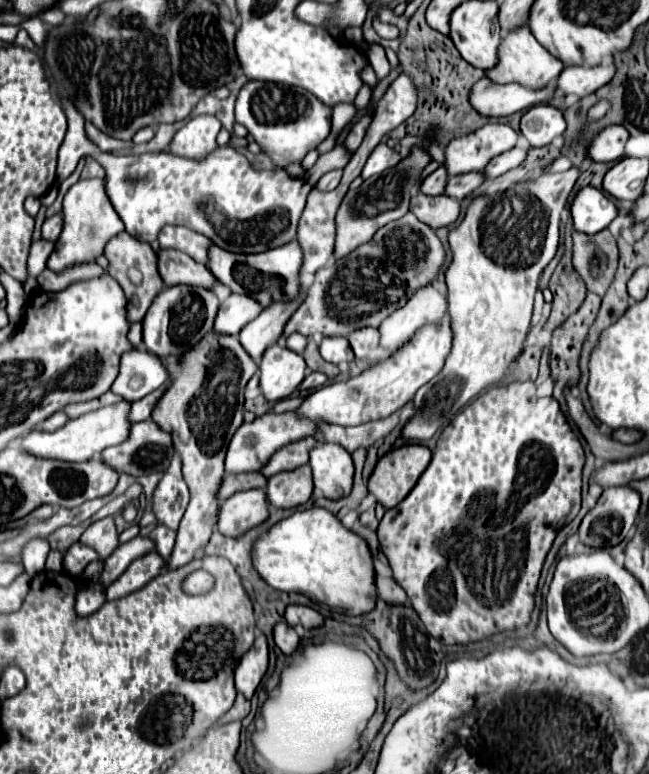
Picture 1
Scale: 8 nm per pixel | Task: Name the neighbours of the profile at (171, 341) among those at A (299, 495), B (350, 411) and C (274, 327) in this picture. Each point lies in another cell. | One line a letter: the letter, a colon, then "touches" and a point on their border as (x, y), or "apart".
A: apart
B: apart
C: apart

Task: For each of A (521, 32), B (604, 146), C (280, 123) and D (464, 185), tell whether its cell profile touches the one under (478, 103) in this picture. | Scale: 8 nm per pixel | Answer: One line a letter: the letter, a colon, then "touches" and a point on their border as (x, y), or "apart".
A: touches (515, 82)
B: apart
C: apart
D: apart

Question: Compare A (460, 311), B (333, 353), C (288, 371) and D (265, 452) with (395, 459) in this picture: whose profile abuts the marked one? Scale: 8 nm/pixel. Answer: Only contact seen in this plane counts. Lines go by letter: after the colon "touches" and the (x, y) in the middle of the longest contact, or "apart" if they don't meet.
A: touches (414, 442)
B: apart
C: apart
D: apart

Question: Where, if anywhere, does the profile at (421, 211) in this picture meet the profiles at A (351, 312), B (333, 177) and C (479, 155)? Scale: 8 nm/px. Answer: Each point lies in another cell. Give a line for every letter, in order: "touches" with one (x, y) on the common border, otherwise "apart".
A: touches (421, 221)
B: apart
C: apart

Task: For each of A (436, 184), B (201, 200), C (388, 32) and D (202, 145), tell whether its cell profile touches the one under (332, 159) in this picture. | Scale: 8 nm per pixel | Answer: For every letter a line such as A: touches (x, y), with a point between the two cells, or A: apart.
A: apart
B: touches (308, 182)
C: apart
D: apart

